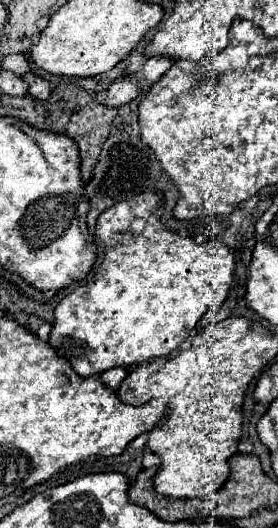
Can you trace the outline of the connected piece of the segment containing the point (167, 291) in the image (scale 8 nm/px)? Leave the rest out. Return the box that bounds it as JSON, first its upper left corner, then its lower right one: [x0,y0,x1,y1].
[48,191,236,377]

